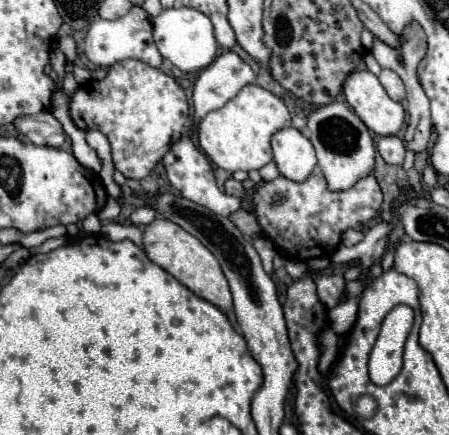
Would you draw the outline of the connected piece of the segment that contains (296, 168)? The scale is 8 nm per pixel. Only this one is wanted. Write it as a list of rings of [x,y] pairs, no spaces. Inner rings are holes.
[[[294,126],[274,132],[272,152],[280,174],[288,180],[302,182],[316,168],[316,152],[312,142]]]

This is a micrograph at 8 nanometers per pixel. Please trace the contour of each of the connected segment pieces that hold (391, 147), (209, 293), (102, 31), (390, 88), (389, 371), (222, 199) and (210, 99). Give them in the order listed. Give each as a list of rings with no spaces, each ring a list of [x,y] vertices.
[[[386,136],[378,140],[378,152],[388,164],[402,164],[404,162],[404,144],[398,136]]]
[[[156,218],[152,224],[144,228],[144,252],[146,256],[164,268],[168,274],[172,274],[180,284],[190,288],[196,296],[212,302],[220,310],[230,310],[232,308],[232,294],[228,288],[228,282],[222,274],[222,268],[216,260],[216,256],[192,234],[188,234],[184,228],[178,224],[166,220],[166,218]]]
[[[132,6],[130,12],[126,16],[122,16],[120,20],[92,22],[86,32],[86,40],[84,40],[84,54],[92,64],[96,64],[100,68],[110,68],[112,64],[128,60],[128,58],[140,60],[152,68],[160,68],[160,64],[162,64],[162,56],[152,42],[152,22],[140,6]]]
[[[382,70],[378,78],[380,78],[380,84],[386,88],[386,92],[388,92],[388,96],[390,96],[392,100],[402,102],[402,100],[406,98],[404,84],[402,84],[400,76],[398,76],[394,70]]]
[[[396,306],[392,312],[382,322],[380,336],[370,352],[370,362],[368,362],[368,372],[370,380],[374,384],[388,384],[392,378],[398,376],[402,368],[402,350],[406,336],[412,328],[414,314],[410,306]]]
[[[182,138],[178,140],[170,150],[168,154],[164,156],[164,168],[166,168],[166,176],[170,180],[170,184],[188,200],[192,200],[194,204],[200,204],[208,210],[212,210],[214,214],[220,214],[220,216],[230,216],[232,212],[236,212],[240,208],[240,200],[234,198],[234,196],[228,196],[226,192],[218,190],[216,186],[216,180],[214,180],[214,174],[212,174],[212,168],[208,164],[208,158],[190,142],[190,138]]]
[[[224,50],[216,60],[204,68],[194,84],[194,122],[200,122],[208,112],[222,108],[244,86],[254,84],[252,68],[232,50]]]

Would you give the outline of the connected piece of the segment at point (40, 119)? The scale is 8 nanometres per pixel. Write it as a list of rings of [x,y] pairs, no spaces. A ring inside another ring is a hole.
[[[48,110],[36,116],[20,116],[14,120],[14,126],[22,136],[26,136],[32,144],[38,144],[38,146],[60,148],[66,138],[62,124]]]

